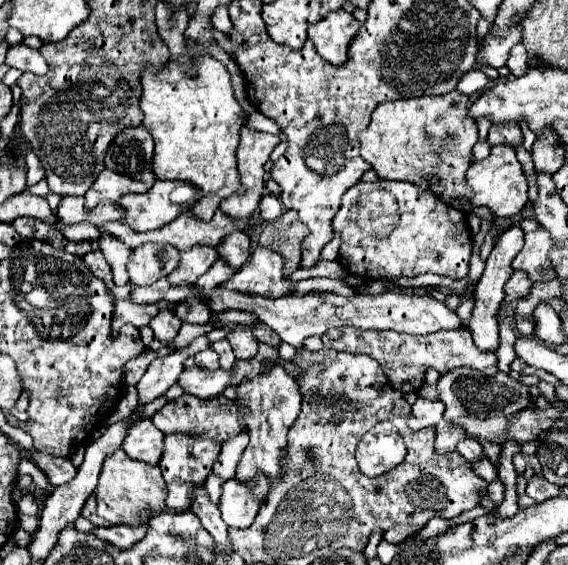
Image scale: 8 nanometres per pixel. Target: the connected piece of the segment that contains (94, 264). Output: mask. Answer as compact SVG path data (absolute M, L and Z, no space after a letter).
M91 251L91 253L87 253L87 255L83 257L83 261L85 261L85 265L89 265L89 269L91 269L93 273L97 273L97 277L101 277L101 279L105 281L105 285L109 285L109 289L115 285L115 283L113 283L113 275L111 275L111 267L109 267L109 263L105 261L105 257L103 257L101 251Z

